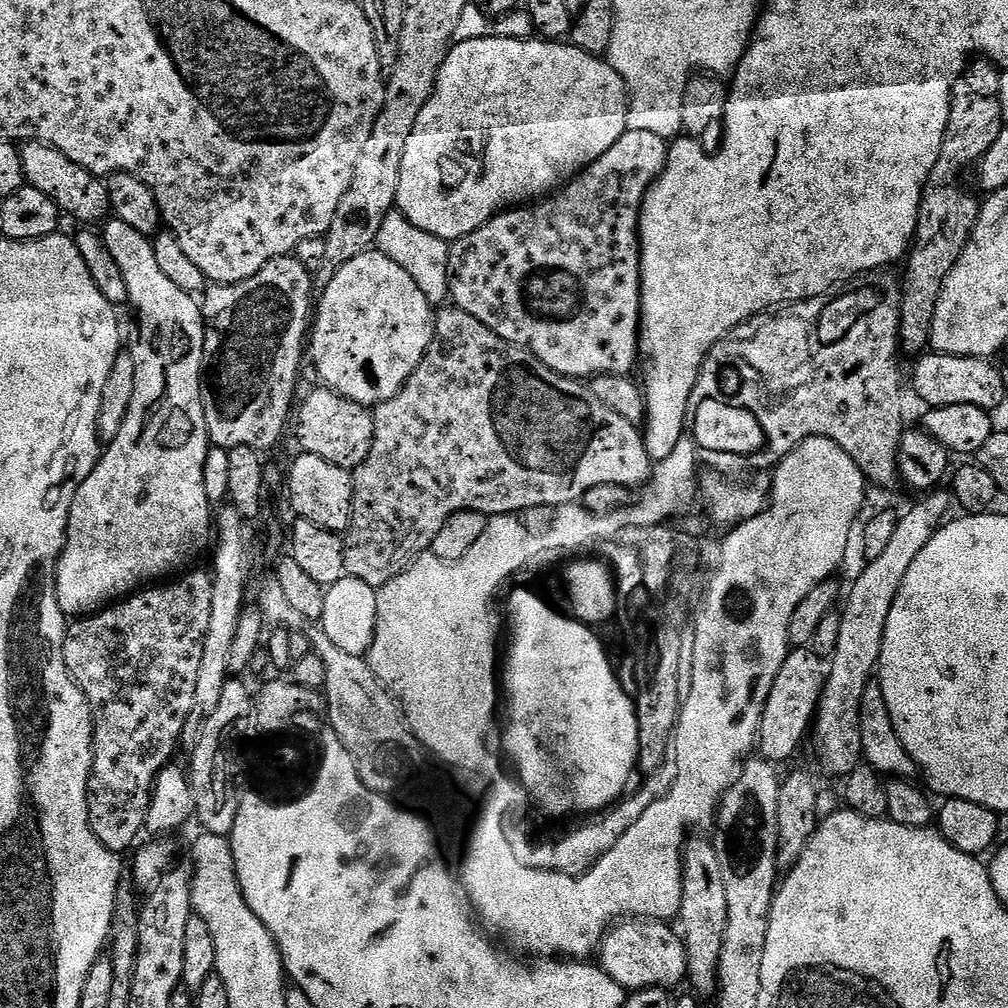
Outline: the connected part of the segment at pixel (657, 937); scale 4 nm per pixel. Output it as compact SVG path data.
M636 924L636 940L626 946L624 954L612 954L605 945L600 948L600 966L612 979L630 992L649 987L661 987L666 990L687 979L688 956L683 937L668 925L666 928Z

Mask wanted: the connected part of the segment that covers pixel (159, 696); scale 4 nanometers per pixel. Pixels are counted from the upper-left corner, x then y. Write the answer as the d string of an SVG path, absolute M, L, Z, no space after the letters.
M192 572L185 580L180 580L177 584L168 584L165 588L156 588L160 586L152 586L147 590L137 591L135 594L129 595L127 598L121 599L119 602L113 603L111 606L104 608L103 611L95 613L100 619L100 628L118 628L118 658L120 658L120 686L122 686L122 702L118 698L118 704L122 704L122 716L118 716L118 720L126 720L128 724L128 748L122 748L122 758L118 762L114 762L114 758L110 758L106 754L106 758L100 758L98 765L92 765L92 772L88 782L88 814L91 828L99 841L111 851L122 854L123 851L130 847L136 840L139 832L143 831L145 814L147 812L149 798L151 796L151 786L156 780L157 774L167 765L175 756L173 756L178 740L186 726L186 722L190 720L192 711L192 702L194 689L196 688L196 680L200 671L200 663L202 662L204 638L213 627L212 614L216 611L215 603L215 583L211 575L208 576L204 572Z

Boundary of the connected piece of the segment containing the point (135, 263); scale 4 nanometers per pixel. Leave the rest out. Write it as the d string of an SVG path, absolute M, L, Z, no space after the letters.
M115 218L109 219L104 226L104 232L102 231L104 246L118 262L124 280L128 284L127 303L132 304L133 310L136 311L137 329L141 333L156 332L156 328L160 328L160 332L164 332L164 328L168 328L168 324L172 324L172 332L176 332L176 300L172 300L172 296L168 296L168 292L164 292L164 288L172 288L172 284L168 284L168 279L164 280L168 274L167 271L160 276L164 268L156 272L156 266L162 260L160 256L152 260L152 256L156 252L148 252L148 246L153 241L149 237L143 236L138 230L134 230L134 226L126 226L126 222Z

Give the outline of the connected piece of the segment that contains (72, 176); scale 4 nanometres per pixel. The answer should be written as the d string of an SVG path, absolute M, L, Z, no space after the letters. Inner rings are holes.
M28 142L23 145L22 172L28 175L27 183L44 191L60 208L61 213L77 216L80 220L103 221L109 215L108 190L101 177L92 175L78 166L66 154L51 144ZM104 216L104 217L103 217Z

